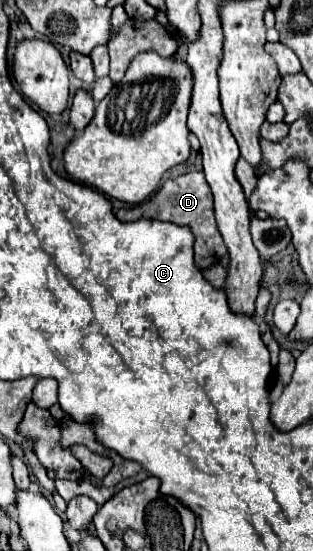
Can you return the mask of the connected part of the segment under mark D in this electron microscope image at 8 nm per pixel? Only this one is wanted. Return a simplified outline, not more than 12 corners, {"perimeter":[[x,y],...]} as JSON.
{"perimeter":[[203,172],[167,180],[117,218],[167,220],[195,234],[203,270],[227,254]]}

